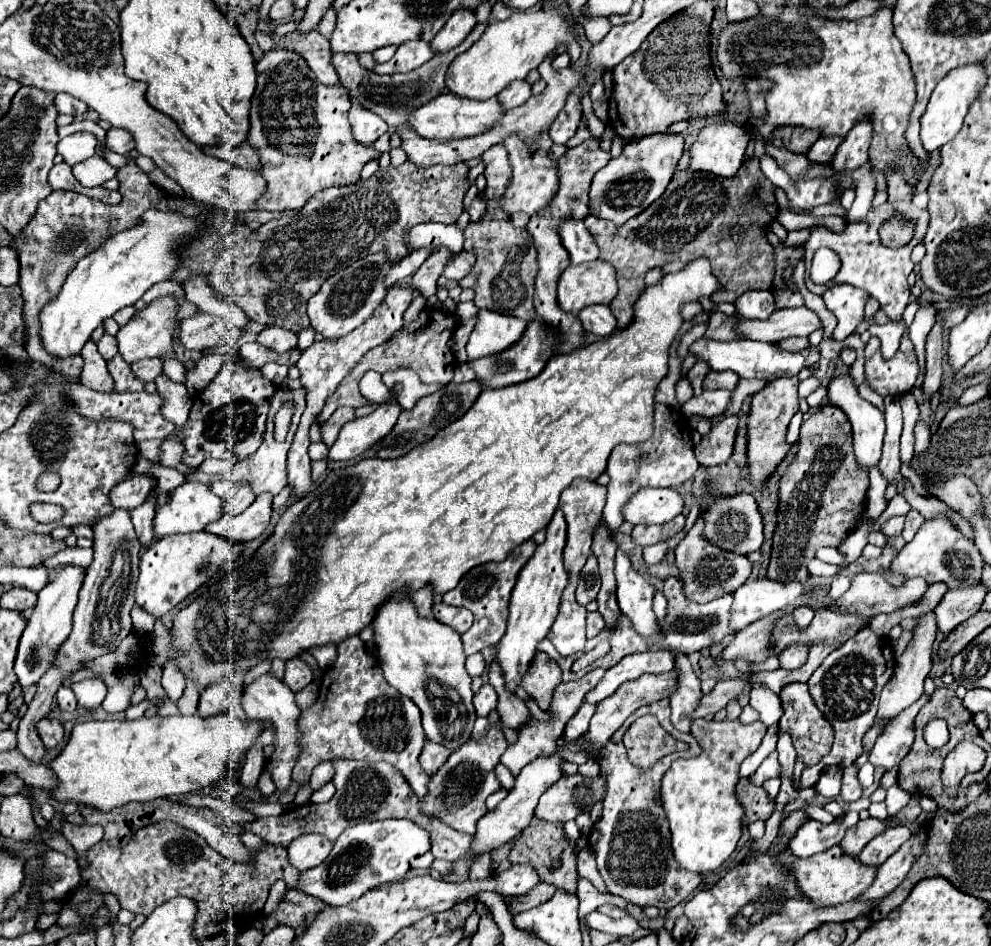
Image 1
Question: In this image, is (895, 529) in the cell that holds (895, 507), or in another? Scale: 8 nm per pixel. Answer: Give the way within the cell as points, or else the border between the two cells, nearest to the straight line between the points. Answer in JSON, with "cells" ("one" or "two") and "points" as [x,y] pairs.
{"cells":"two","points":[[880,530],[881,526],[889,518],[895,516],[902,516],[904,518]]}

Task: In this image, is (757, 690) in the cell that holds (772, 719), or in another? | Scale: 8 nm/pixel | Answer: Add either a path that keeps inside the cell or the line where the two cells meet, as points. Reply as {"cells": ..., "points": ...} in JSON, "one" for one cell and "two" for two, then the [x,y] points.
{"cells":"one","points":[[768,705]]}

